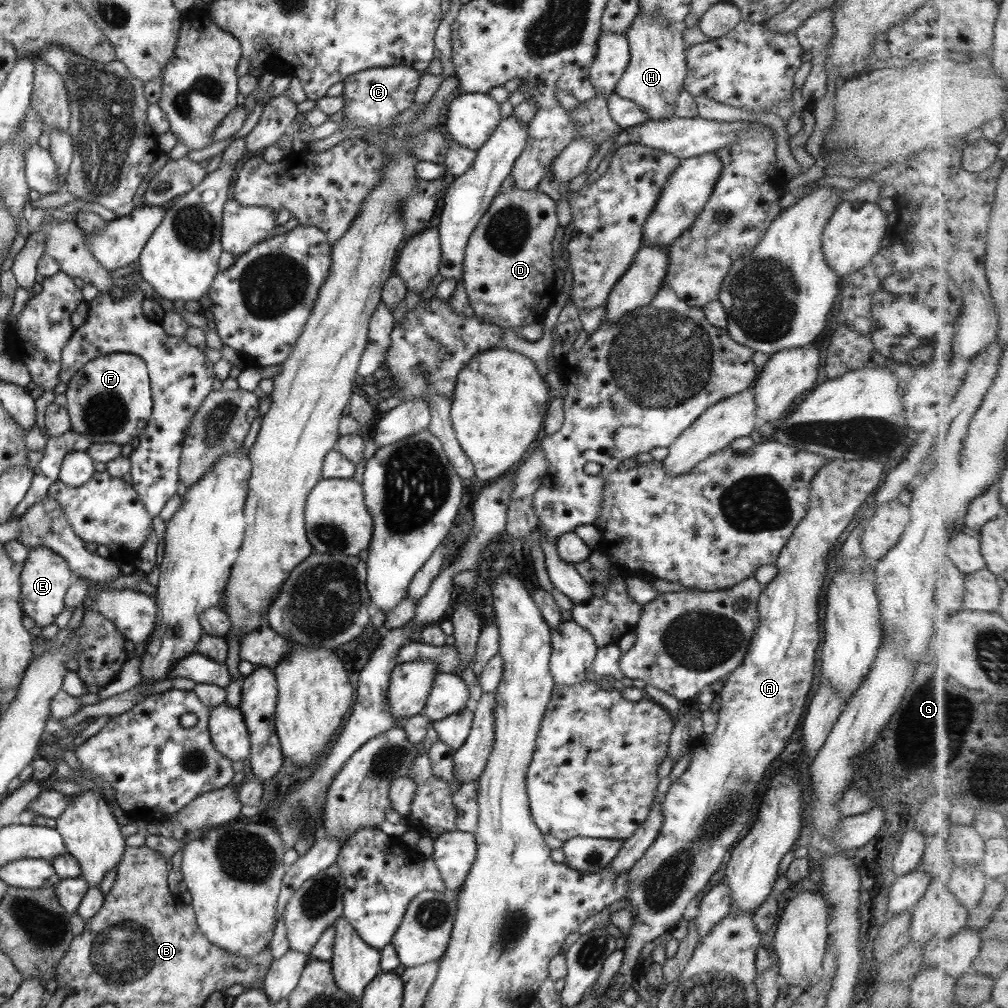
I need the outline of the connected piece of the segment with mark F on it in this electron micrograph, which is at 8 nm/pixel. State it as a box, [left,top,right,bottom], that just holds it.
[61,353,151,445]

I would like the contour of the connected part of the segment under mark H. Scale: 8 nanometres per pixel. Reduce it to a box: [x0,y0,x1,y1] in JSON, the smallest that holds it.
[613,11,687,122]

